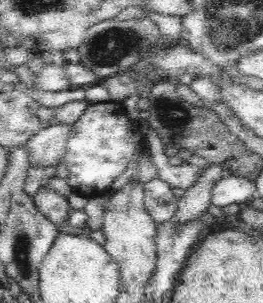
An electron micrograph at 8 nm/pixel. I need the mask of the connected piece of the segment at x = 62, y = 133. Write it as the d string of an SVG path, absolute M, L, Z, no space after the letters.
M50 125L32 136L26 145L29 152L30 167L56 166L64 157L67 139L72 125Z

